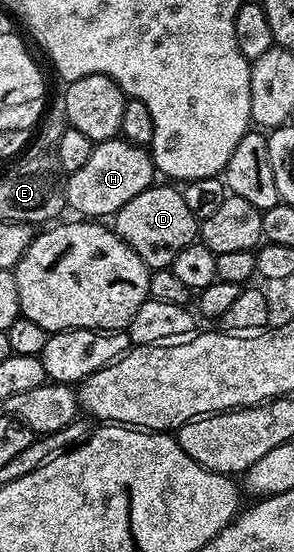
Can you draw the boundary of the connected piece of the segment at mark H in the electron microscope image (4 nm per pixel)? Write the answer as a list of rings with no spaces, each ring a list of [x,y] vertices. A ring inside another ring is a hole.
[[[121,138],[104,140],[95,143],[88,162],[84,162],[80,170],[65,177],[66,208],[78,212],[74,214],[82,218],[110,218],[124,206],[124,202],[136,198],[136,194],[151,187],[155,180],[154,157],[146,148]]]

